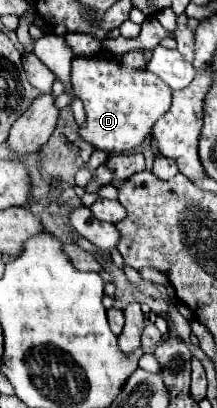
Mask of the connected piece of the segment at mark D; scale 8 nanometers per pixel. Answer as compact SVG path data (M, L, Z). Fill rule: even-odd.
M111 54L73 56L71 84L85 106L85 124L79 126L79 134L103 152L131 152L141 146L151 136L157 118L171 106L171 88L157 74L127 68Z

